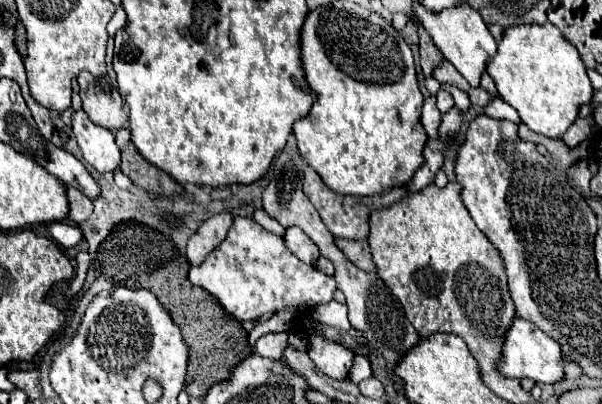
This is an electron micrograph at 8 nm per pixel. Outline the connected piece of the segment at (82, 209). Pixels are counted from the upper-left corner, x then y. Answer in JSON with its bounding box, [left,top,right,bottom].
[67,188,93,224]

